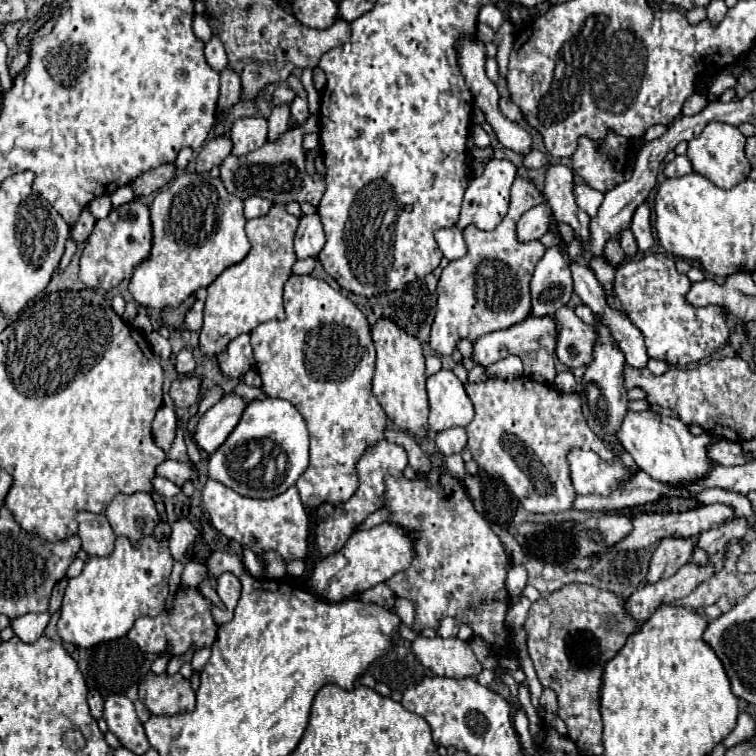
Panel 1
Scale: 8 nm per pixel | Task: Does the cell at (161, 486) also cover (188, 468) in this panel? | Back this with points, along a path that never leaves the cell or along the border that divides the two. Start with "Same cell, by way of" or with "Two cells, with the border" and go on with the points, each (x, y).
Two cells, with the border (158, 476), (167, 478), (169, 479), (169, 481), (175, 483), (177, 487), (183, 488)

